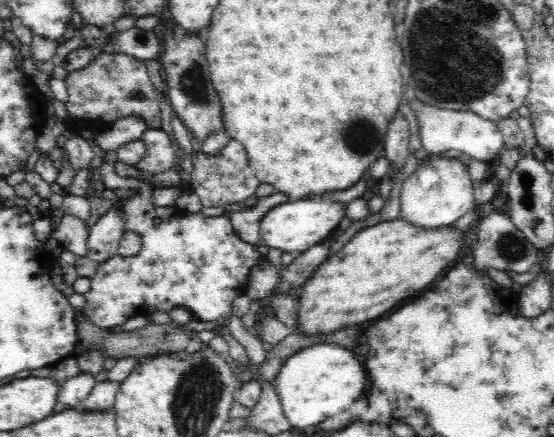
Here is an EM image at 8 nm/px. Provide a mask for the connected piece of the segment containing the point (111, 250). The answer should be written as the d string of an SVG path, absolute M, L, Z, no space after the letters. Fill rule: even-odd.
M110 209L89 228L87 258L97 265L118 255L119 241L124 233L123 211Z

